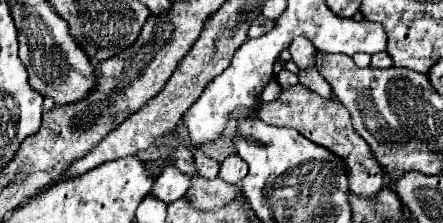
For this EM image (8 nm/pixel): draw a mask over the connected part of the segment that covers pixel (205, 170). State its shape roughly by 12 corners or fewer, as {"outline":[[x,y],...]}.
{"outline":[[196,153],[196,173],[204,179],[218,177],[218,161]]}

